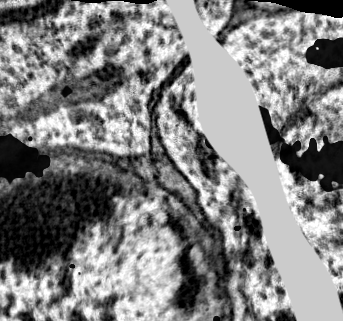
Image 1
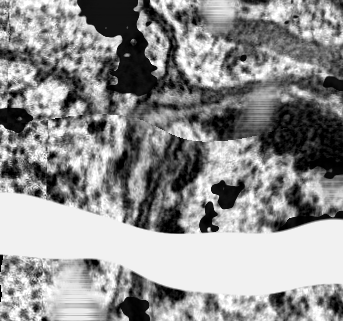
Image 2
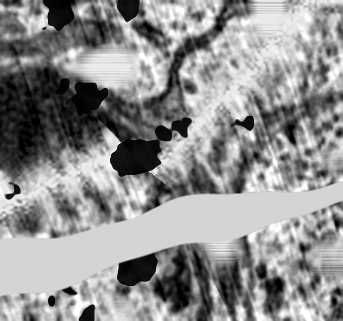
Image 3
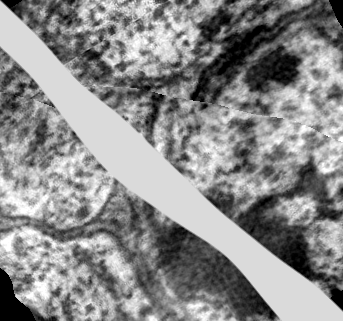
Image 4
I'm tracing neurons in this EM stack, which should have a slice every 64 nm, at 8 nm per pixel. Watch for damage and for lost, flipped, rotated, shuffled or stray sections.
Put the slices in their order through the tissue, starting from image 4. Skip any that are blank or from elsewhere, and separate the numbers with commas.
4, 3, 2, 1

